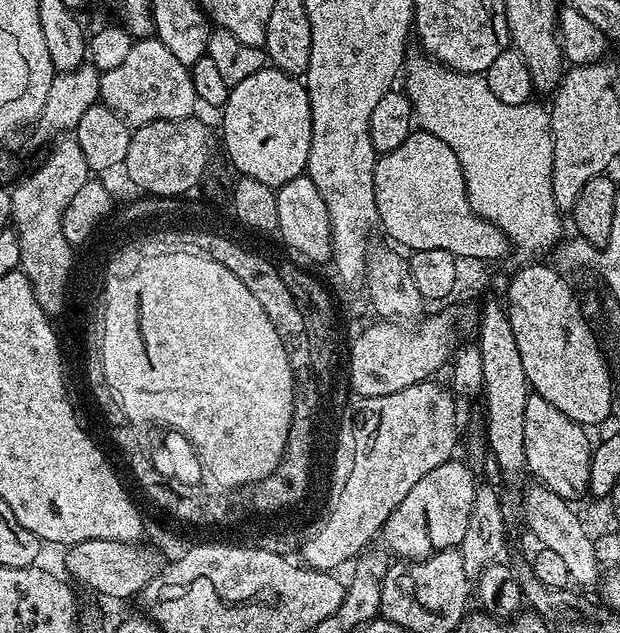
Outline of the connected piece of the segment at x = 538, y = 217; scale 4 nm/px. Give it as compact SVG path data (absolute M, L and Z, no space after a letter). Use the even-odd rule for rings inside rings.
M428 55L410 56L403 66L403 92L413 104L413 116L422 130L443 139L455 151L466 180L467 199L484 220L506 234L514 246L529 253L552 250L562 240L562 214L555 207L551 191L551 163L553 162L553 133L549 130L549 109L526 103L502 103L487 87L480 73L460 73L440 65Z

